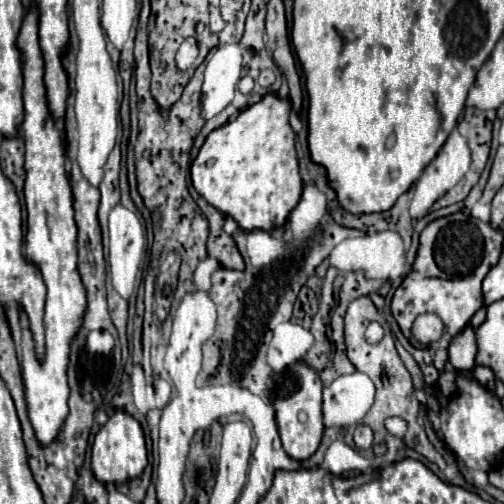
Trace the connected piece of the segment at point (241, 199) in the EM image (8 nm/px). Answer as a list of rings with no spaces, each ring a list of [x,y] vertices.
[[[268,94],[260,102],[240,112],[236,120],[210,132],[196,160],[192,162],[192,184],[196,192],[202,198],[206,198],[208,204],[218,208],[222,214],[234,218],[240,230],[244,232],[272,230],[272,228],[284,226],[284,222],[288,220],[288,214],[294,210],[294,206],[302,196],[302,178],[298,170],[294,132],[292,132],[288,114],[290,114],[290,102],[280,100],[274,94]]]

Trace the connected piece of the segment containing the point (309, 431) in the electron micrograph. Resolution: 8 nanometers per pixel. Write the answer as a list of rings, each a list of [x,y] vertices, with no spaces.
[[[296,362],[270,378],[270,402],[276,410],[276,422],[286,454],[294,460],[310,458],[320,446],[324,424],[322,415],[323,384],[320,376],[304,362]]]

